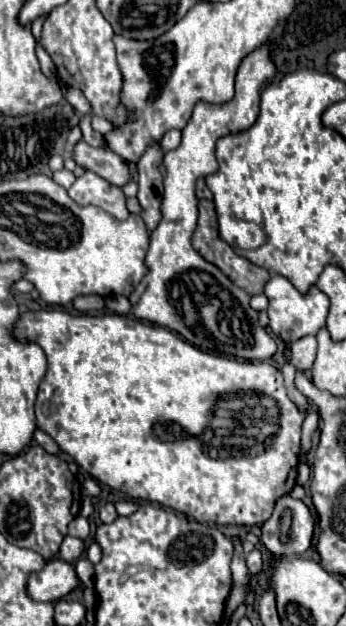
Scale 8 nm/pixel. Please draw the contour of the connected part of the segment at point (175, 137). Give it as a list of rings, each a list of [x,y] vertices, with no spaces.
[[[169,130],[169,132],[163,136],[161,146],[163,146],[163,150],[173,150],[173,148],[177,148],[179,142],[181,142],[181,130]]]

